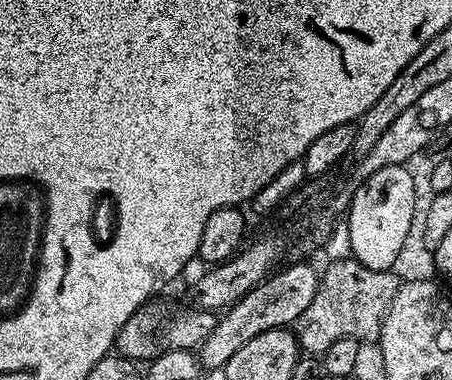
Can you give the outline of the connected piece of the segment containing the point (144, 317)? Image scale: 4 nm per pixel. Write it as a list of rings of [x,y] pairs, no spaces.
[[[157,302],[147,303],[136,313],[132,313],[132,317],[128,317],[124,329],[120,329],[118,334],[117,354],[125,355],[126,358],[135,361],[149,361],[161,351],[197,348],[210,336],[212,329],[216,329],[219,316],[213,310],[195,309],[190,306],[191,308],[178,307],[172,312],[164,304]]]

